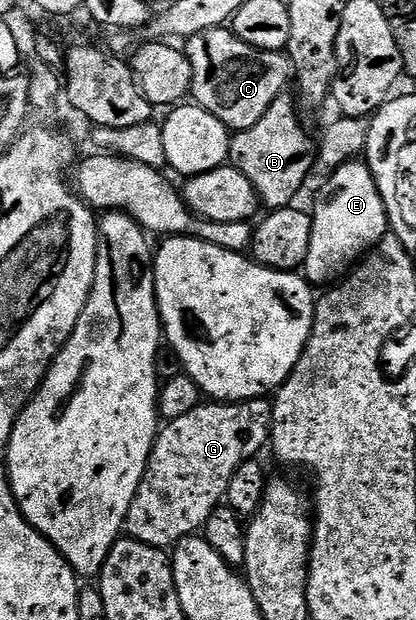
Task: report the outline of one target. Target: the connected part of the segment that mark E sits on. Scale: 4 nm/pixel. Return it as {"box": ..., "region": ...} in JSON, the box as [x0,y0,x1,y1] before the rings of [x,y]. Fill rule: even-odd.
{"box":[311,159,390,286],"region":[[[354,159],[339,166],[316,197],[311,256],[312,283],[317,286],[325,283],[325,286],[329,286],[340,281],[390,232],[389,210],[368,163]]]}

